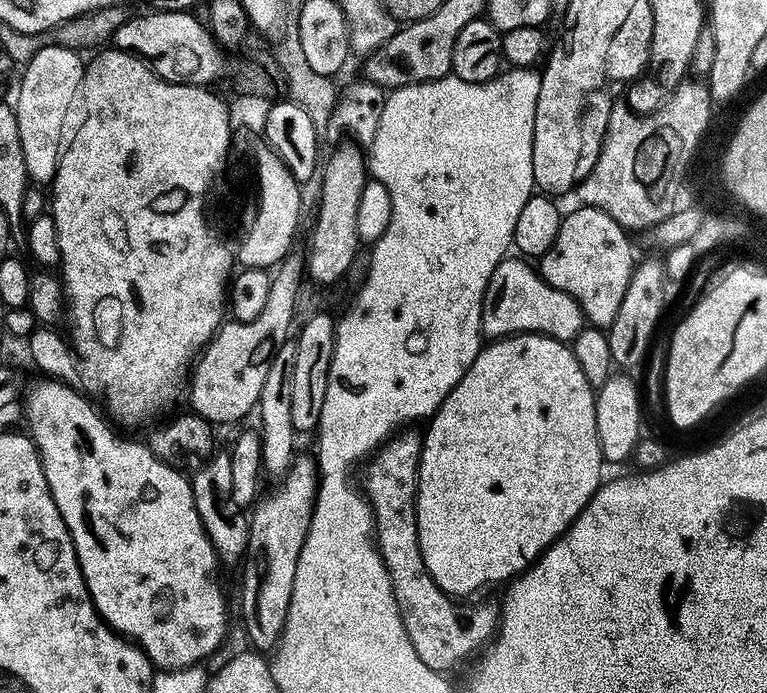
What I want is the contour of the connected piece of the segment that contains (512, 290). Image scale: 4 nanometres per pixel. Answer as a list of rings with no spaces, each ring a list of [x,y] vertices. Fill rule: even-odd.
[[[520,258],[512,259],[501,260],[488,283],[484,295],[484,311],[480,313],[483,335],[492,336],[488,338],[550,336],[561,342],[575,341],[586,328],[580,307],[564,292],[548,285],[531,263]]]

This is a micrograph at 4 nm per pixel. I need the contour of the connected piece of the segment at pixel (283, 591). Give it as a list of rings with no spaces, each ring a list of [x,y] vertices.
[[[293,470],[283,477],[281,484],[284,485],[250,520],[251,532],[260,532],[260,553],[264,552],[264,556],[268,556],[268,580],[258,580],[264,586],[264,596],[260,596],[260,628],[264,628],[264,632],[246,632],[246,636],[253,644],[251,647],[264,654],[271,653],[284,635],[284,623],[288,621],[288,607],[294,594],[298,562],[306,546],[312,515],[316,512],[318,476],[315,471]]]

